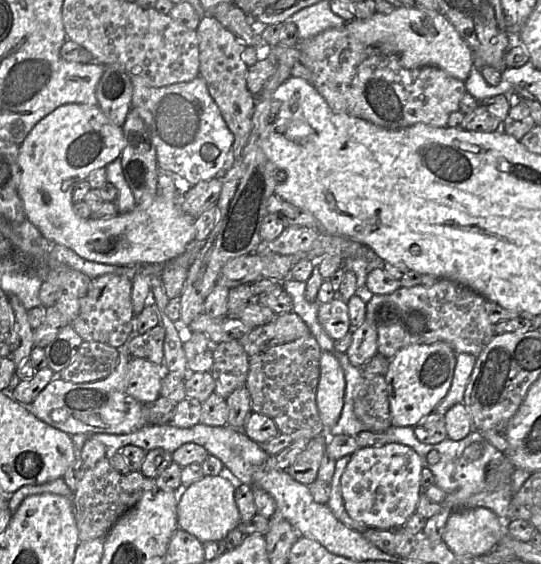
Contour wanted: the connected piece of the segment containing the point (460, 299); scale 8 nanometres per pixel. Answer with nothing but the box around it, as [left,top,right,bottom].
[366,279,495,359]

